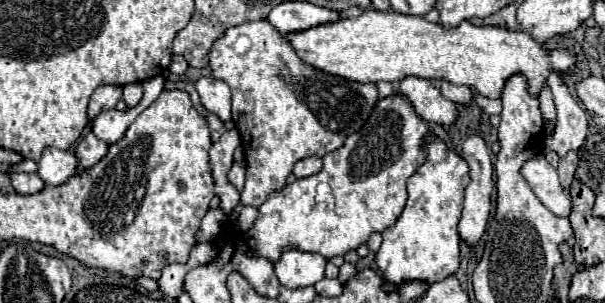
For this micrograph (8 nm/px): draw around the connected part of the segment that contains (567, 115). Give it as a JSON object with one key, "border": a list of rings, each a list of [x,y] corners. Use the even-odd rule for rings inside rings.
{"border":[[[557,73],[549,75],[549,87],[557,105],[557,123],[551,137],[545,141],[545,149],[557,151],[559,157],[565,157],[569,151],[577,151],[587,137],[587,111],[571,97],[563,79]]]}

